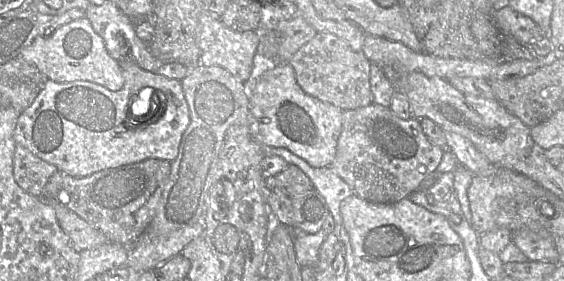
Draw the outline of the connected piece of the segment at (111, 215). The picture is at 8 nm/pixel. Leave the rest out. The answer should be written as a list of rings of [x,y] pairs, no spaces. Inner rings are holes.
[[[151,158],[85,177],[74,177],[57,169],[44,186],[42,196],[66,206],[105,234],[110,241],[130,247],[145,232],[155,216],[170,173],[170,164],[166,160]]]

